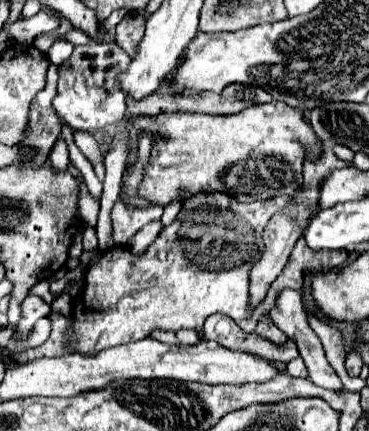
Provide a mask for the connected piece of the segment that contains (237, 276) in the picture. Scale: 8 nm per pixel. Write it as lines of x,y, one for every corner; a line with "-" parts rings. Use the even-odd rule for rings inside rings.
197,193
189,197
189,201
183,203
177,219
163,227
159,237
141,257
133,257
125,245
117,245
101,253
99,263
85,271
83,291
73,303
73,313
65,316
51,313
51,337
40,347
20,353
18,363
25,364
36,358
57,357
65,353
95,355
115,345
145,339
155,327
167,331
195,329
199,337
203,337
203,323
213,313
229,315
243,331
253,333
257,321
275,307
277,295
281,291
301,291
305,275
335,269
349,259
347,251
313,251
307,247
305,237
301,235
281,277
273,281
267,297
255,309
251,309
249,267
257,263
257,255
261,255
265,249
245,243
243,239
227,239
231,237
231,231
227,231
227,227
231,229
231,205
227,205
227,199
231,197
225,193
-
69,327
73,329
71,343
65,345
64,335

